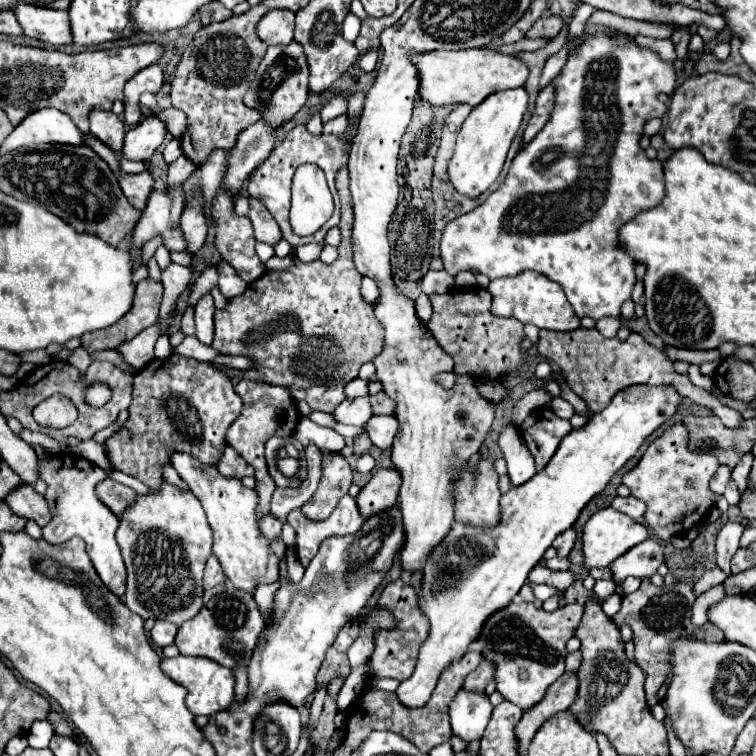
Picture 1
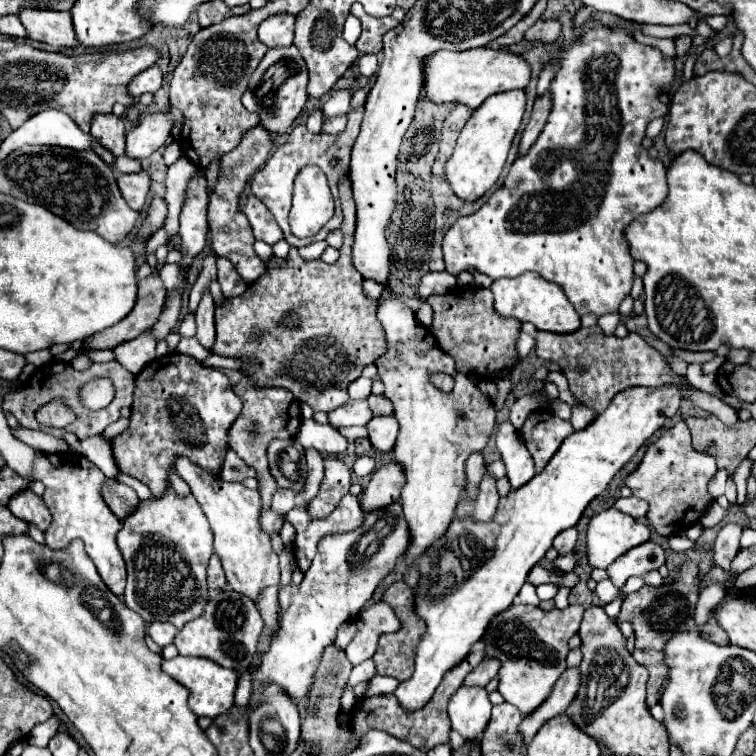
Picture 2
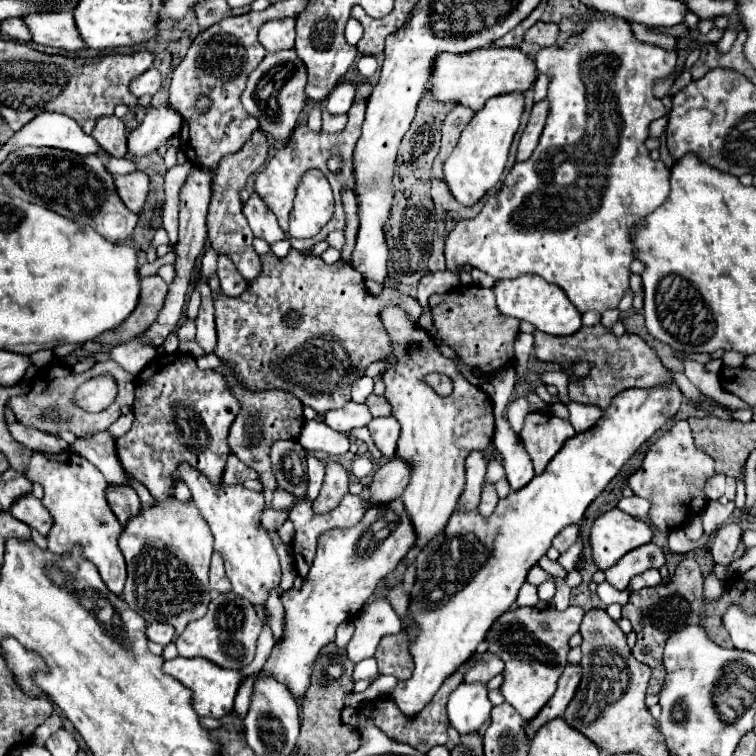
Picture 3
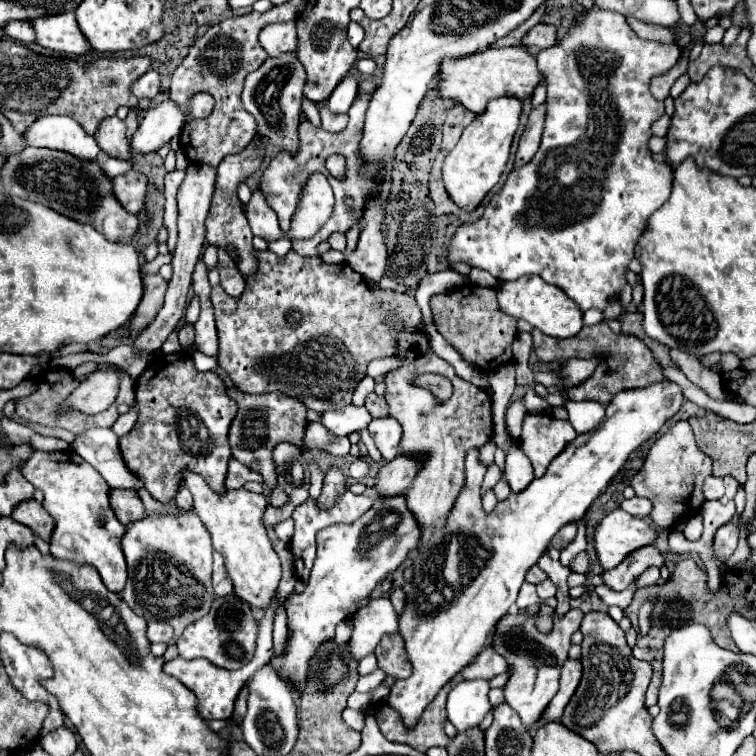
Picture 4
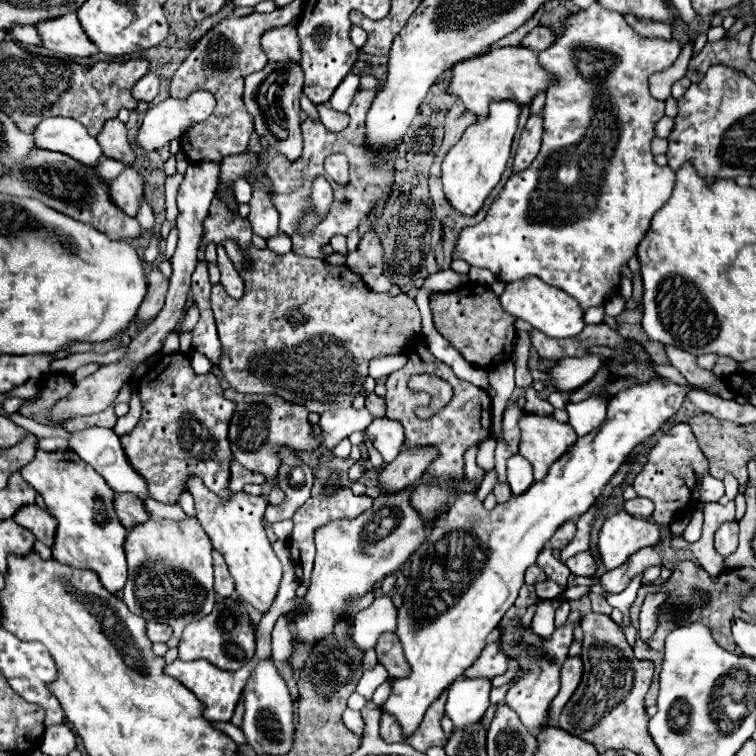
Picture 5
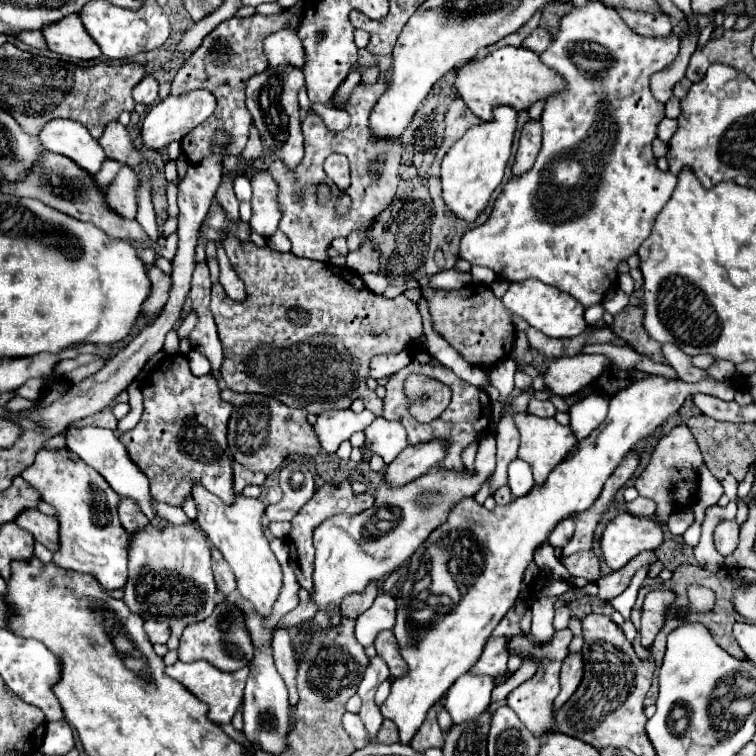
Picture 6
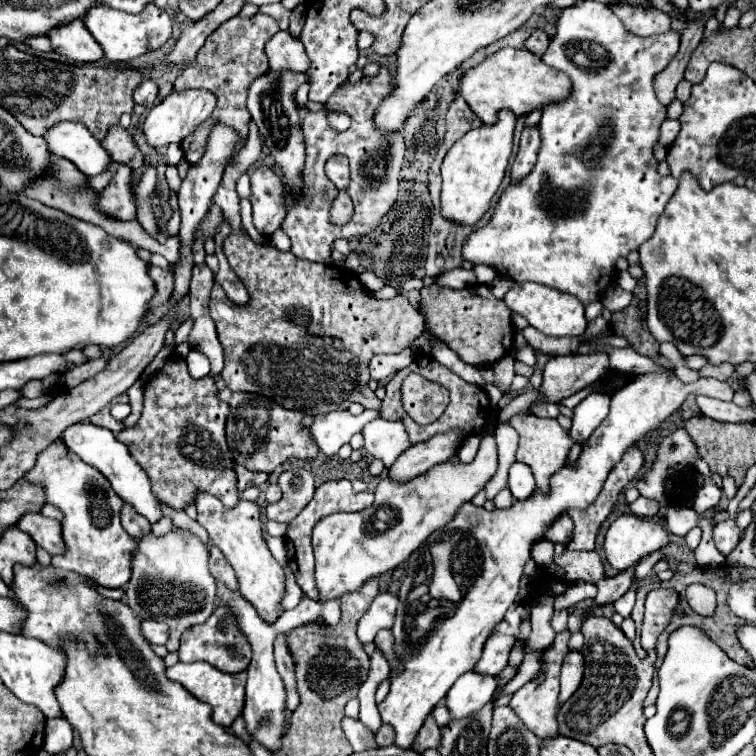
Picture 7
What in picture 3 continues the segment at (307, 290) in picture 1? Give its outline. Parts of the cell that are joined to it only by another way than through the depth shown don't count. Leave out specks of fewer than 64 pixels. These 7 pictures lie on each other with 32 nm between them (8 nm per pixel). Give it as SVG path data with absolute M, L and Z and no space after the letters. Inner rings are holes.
M348 188L342 190L342 206L348 220L344 228L345 245L341 251L342 257L336 264L324 264L324 260L320 258L306 258L302 254L296 254L294 248L290 248L288 256L282 260L272 256L270 252L262 256L262 272L256 280L248 282L248 288L242 296L228 298L220 294L214 300L218 330L218 344L214 354L230 362L236 376L250 390L286 390L316 412L328 412L344 406L350 400L352 382L356 382L364 374L366 366L388 356L388 334L378 318L378 312L388 302L398 302L414 318L414 322L418 322L418 316L422 314L416 298L400 294L392 288L384 288L380 296L366 294L364 278L350 263L358 228L358 206L352 190Z

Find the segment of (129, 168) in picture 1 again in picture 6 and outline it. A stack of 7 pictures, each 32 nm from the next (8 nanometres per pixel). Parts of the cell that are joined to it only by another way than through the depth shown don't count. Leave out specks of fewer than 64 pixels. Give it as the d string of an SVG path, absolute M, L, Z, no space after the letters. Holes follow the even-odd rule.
M104 160L102 168L100 168L98 174L96 174L96 184L100 182L100 184L106 188L106 186L116 178L116 174L118 174L120 168L122 168L120 162L116 162L116 160Z

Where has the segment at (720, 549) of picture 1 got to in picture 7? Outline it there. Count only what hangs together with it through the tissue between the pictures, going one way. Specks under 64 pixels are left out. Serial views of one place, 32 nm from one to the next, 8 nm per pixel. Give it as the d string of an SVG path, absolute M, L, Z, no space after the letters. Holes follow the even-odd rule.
M724 520L724 522L716 524L714 542L716 542L716 548L724 556L728 556L738 546L738 540L740 540L740 530L738 530L734 520Z

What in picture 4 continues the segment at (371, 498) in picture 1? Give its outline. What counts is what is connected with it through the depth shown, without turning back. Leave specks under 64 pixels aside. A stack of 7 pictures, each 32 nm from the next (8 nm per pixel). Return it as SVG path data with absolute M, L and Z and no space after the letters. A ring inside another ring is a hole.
M396 456L394 460L386 462L380 472L376 474L374 490L376 498L392 498L406 492L408 484L412 484L412 476L416 474L416 464L408 460L408 456Z

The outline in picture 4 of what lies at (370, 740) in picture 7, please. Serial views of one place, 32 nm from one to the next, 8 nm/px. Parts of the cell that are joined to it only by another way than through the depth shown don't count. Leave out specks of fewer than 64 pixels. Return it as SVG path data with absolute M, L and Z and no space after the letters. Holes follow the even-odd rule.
M347 707L342 712L342 718L348 727L351 729L361 732L363 729L364 717L361 711L351 709Z

